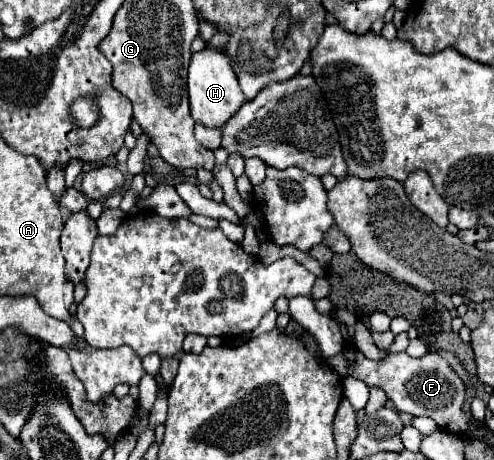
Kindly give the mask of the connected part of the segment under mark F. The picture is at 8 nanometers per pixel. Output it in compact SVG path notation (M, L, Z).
M359 352L351 374L353 378L363 380L367 386L381 386L399 412L433 418L439 428L451 434L463 434L471 426L471 416L463 412L465 384L439 354L431 352L423 358L411 358L407 352L401 352L391 354L385 360L369 360Z

